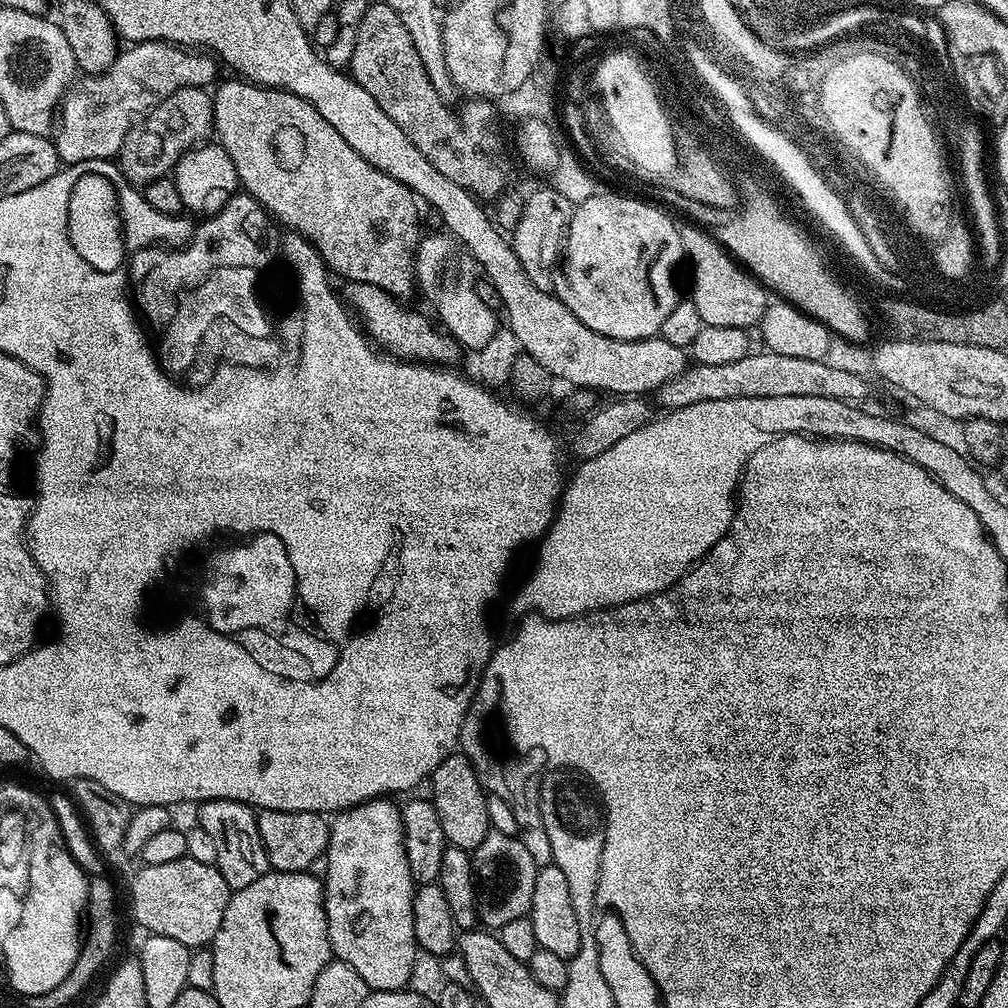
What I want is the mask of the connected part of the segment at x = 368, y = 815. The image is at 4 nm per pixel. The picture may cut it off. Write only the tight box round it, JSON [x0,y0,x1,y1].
[322,798,418,992]

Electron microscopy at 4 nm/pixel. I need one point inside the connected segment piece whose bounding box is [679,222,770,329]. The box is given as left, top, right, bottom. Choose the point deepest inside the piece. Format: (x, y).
(726, 295)

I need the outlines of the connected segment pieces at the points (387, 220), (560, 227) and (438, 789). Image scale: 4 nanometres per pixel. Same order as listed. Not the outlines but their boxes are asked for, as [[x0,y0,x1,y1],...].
[[212,78,422,298],[510,186,574,292],[430,750,490,850]]

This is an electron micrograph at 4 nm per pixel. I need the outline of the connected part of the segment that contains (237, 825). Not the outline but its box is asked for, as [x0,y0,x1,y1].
[199,800,270,890]

